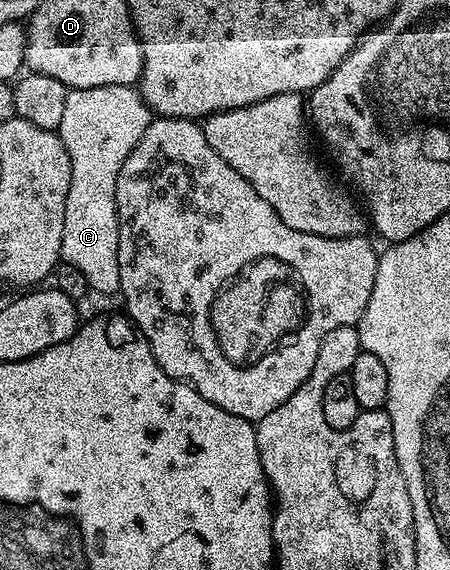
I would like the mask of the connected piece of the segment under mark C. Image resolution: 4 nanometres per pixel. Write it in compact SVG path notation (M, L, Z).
M130 84L73 88L66 98L58 135L70 154L70 194L66 194L66 222L62 226L60 258L86 278L93 293L114 297L119 293L118 174L122 162L130 158L134 146L138 146L153 119L154 113L149 110L147 102Z

